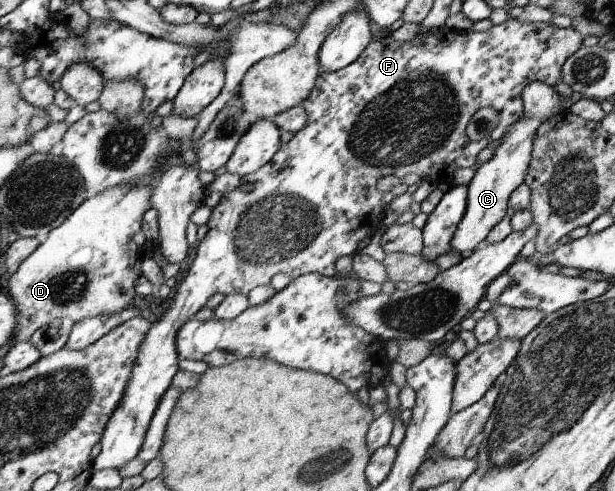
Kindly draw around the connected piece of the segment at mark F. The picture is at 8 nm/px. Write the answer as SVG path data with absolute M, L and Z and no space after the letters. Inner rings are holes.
M510 16L508 20L500 25L492 26L482 33L475 33L470 30L454 33L450 31L434 30L427 32L425 40L415 38L408 42L394 40L392 35L384 38L374 38L366 46L366 49L361 51L358 59L355 59L350 65L335 72L320 73L316 78L316 85L313 87L313 90L309 93L307 99L301 103L301 106L307 113L305 126L302 127L301 130L294 132L293 135L286 137L280 149L276 152L276 155L274 155L266 165L263 165L254 173L242 176L240 178L240 185L238 185L234 191L223 193L219 203L212 208L212 214L207 222L209 227L208 233L204 239L202 239L200 245L198 245L198 251L193 259L194 261L192 261L192 266L188 271L188 275L186 275L181 283L173 289L171 295L173 301L171 306L162 313L156 322L151 322L150 329L142 340L137 358L133 363L133 370L126 384L124 395L122 395L122 399L120 399L119 404L113 411L112 417L109 419L109 429L105 430L101 441L100 453L94 459L94 467L91 472L102 471L106 468L118 470L125 463L128 463L128 461L134 459L134 457L138 455L148 425L150 425L150 419L152 419L154 411L156 411L156 407L158 407L158 403L160 403L160 398L171 386L172 378L179 370L178 362L180 359L177 352L176 334L184 324L187 324L194 318L196 312L206 305L206 301L208 301L212 295L218 292L220 295L227 296L233 294L235 291L247 294L249 291L252 291L252 288L269 285L270 279L272 279L276 273L286 273L292 280L300 277L302 274L309 274L312 272L332 277L334 273L336 273L336 260L339 257L344 257L344 255L352 256L356 254L358 242L362 241L362 239L364 241L367 235L374 234L376 229L381 229L379 223L384 217L384 208L389 205L393 199L400 197L404 192L408 191L408 186L405 183L400 183L392 187L388 192L379 192L376 185L378 185L378 181L380 181L382 177L392 175L392 177L404 179L406 175L416 173L416 175L419 175L422 179L431 183L455 185L454 179L456 171L460 168L472 167L472 165L476 163L476 156L482 149L487 147L488 142L498 141L498 139L503 138L503 135L509 130L509 127L521 118L521 113L523 112L521 93L526 85L536 80L543 81L550 87L553 87L566 101L568 101L568 99L574 100L574 92L567 83L564 83L561 69L566 59L582 47L583 39L582 35L580 35L578 31L574 31L573 27L558 28L550 25L548 22L520 22ZM487 107L493 107L498 112L499 122L492 130L491 135L487 138L471 140L467 136L466 126L479 109Z

